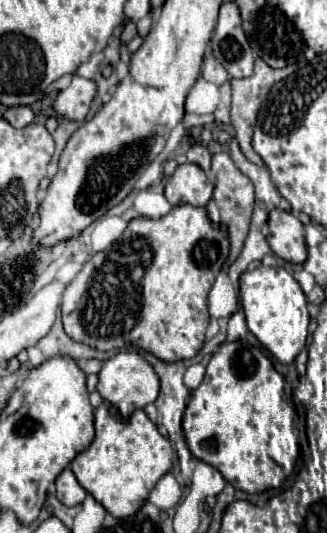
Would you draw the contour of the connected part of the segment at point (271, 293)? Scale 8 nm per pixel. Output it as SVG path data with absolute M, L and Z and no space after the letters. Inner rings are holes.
M257 266L241 274L239 294L249 330L281 364L291 364L305 348L309 328L307 298L299 282L281 266Z

